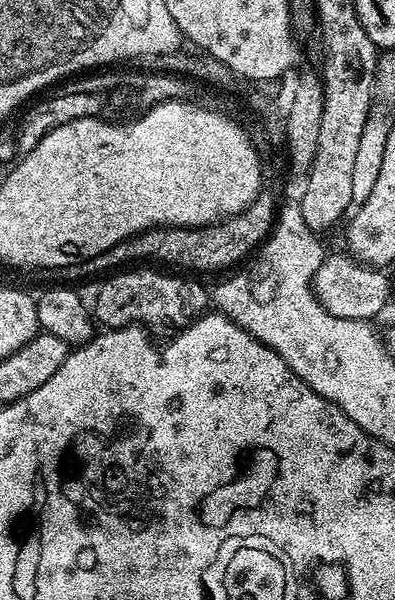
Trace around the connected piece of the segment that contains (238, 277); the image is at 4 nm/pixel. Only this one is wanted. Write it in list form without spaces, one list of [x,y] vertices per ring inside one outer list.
[[[297,201],[286,202],[283,206],[281,203],[273,226],[257,249],[258,256],[253,255],[242,270],[215,286],[212,292],[215,307],[276,353],[290,350],[286,342],[302,342],[302,338],[310,338],[306,330],[314,326],[314,318],[332,316],[320,305],[313,291],[315,269],[324,257],[318,237],[305,224]]]

